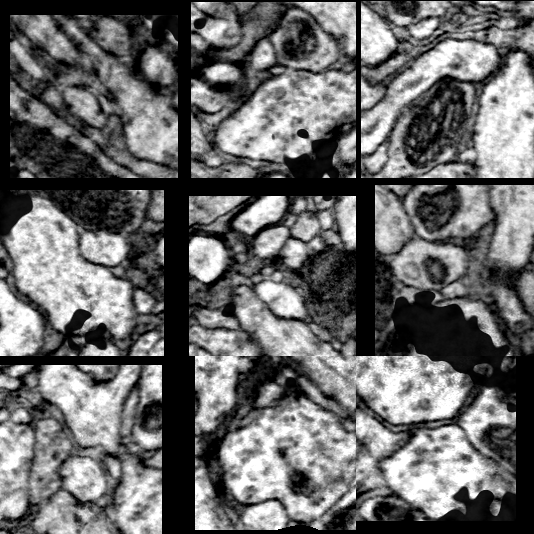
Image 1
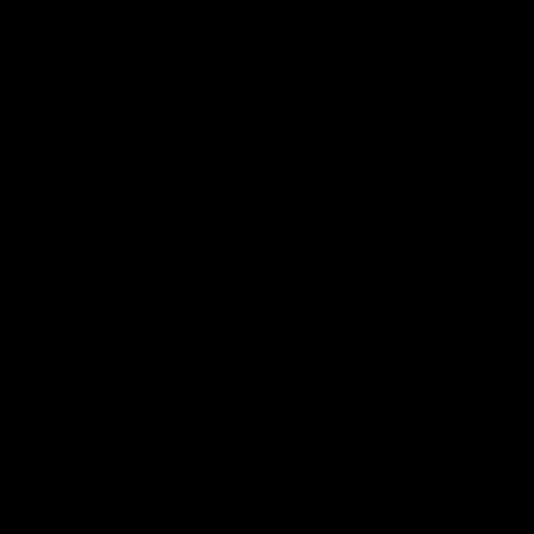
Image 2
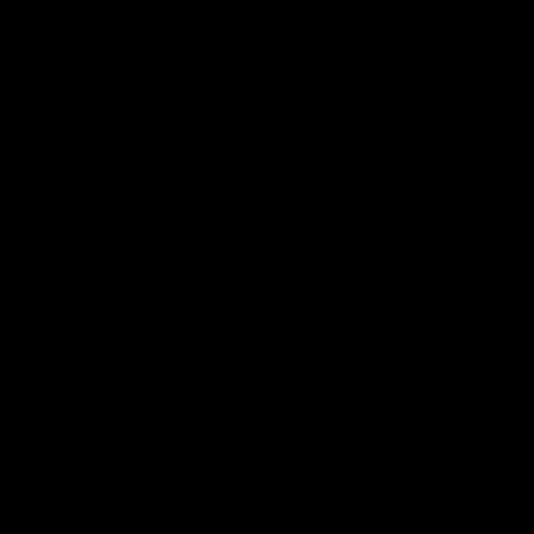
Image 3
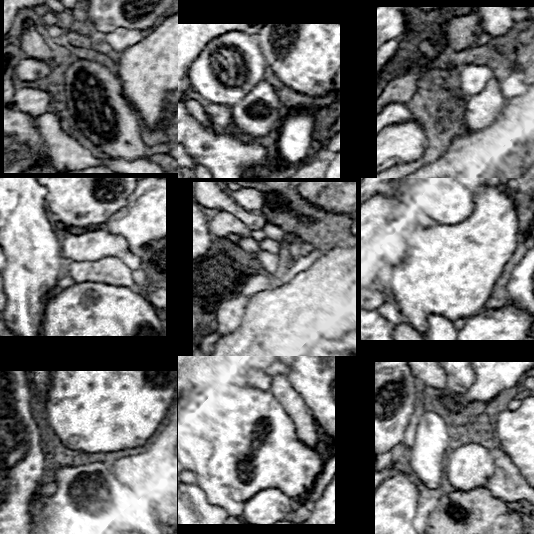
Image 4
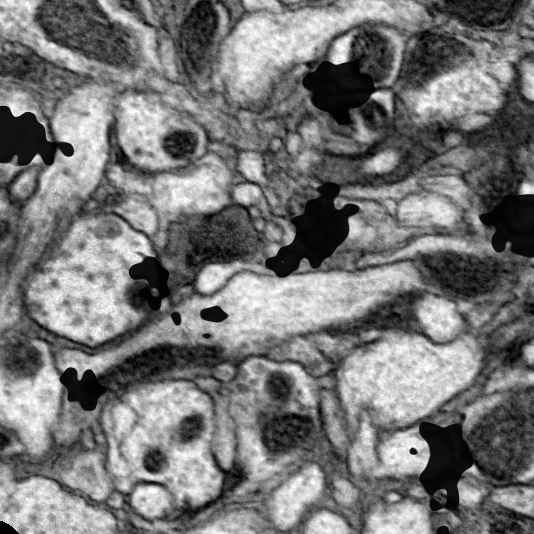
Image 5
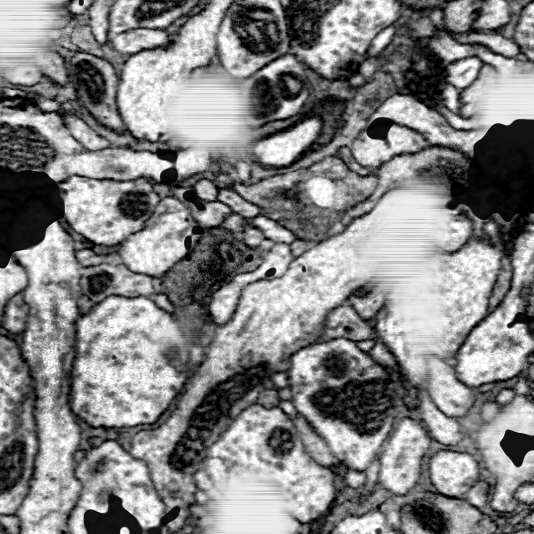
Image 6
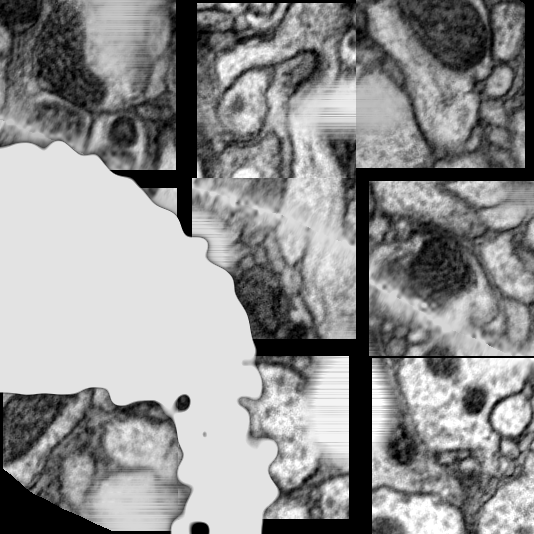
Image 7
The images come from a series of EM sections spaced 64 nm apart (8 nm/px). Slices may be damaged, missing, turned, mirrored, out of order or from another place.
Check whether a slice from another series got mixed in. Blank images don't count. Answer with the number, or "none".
none

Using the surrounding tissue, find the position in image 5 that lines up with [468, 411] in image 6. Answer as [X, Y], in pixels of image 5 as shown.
[373, 490]

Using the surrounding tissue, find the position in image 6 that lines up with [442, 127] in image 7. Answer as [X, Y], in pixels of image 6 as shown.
[481, 353]

